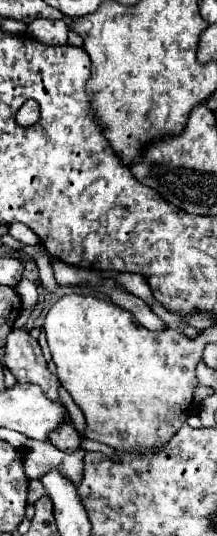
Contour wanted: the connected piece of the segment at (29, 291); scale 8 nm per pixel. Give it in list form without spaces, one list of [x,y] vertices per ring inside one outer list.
[[[23,278],[16,287],[16,291],[21,297],[22,309],[33,307],[38,302],[37,287],[28,279]]]

